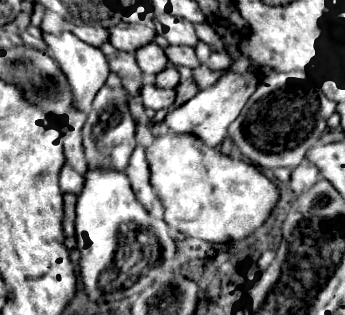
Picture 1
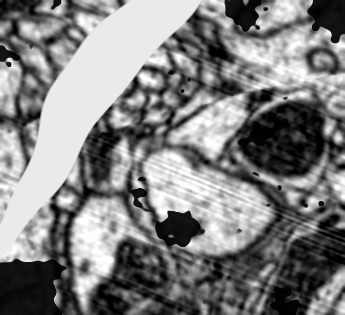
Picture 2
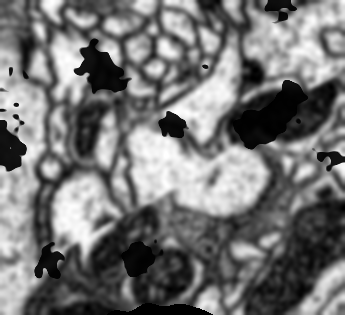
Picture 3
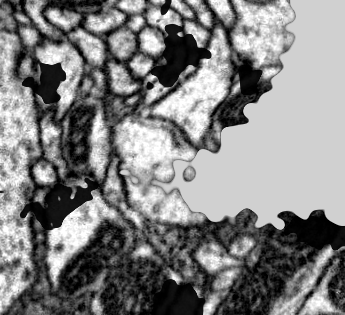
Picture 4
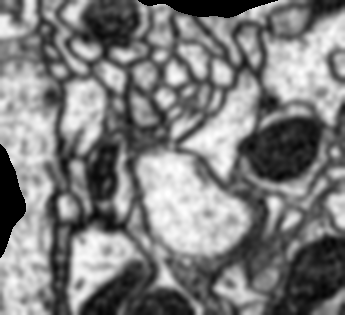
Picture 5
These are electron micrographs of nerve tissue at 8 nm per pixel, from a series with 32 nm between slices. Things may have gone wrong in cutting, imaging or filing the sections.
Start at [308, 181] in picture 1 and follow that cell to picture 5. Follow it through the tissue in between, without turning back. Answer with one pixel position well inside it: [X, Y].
[294, 217]

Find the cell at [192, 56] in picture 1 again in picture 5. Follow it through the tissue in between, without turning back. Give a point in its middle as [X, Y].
[176, 73]

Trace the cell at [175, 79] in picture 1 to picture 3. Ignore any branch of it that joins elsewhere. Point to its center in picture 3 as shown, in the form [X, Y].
[156, 69]

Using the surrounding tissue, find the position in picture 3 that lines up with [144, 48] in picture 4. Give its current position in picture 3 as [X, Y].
[156, 53]

